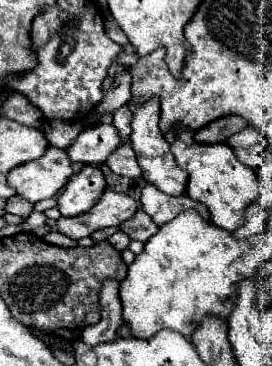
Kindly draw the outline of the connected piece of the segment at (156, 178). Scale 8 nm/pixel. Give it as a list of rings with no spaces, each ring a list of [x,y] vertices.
[[[151,98],[147,100],[143,106],[129,106],[131,112],[133,112],[133,122],[131,122],[131,144],[133,144],[133,150],[137,154],[137,162],[143,170],[143,178],[153,184],[155,188],[163,190],[165,194],[171,194],[171,196],[179,196],[179,194],[185,194],[185,184],[187,184],[187,172],[181,170],[177,164],[175,164],[175,158],[169,150],[169,144],[167,140],[163,138],[163,134],[159,132],[159,102],[157,98]]]

